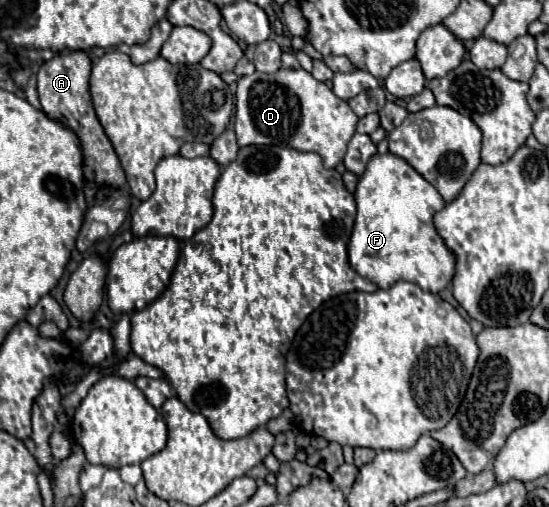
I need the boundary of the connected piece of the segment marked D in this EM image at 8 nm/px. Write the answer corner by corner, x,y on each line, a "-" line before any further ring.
281,68
275,74
253,72
237,82
235,134
239,146
289,146
301,152
315,152
323,158
323,166
335,168
345,158
357,120
359,118
345,100
337,98
325,82
315,80
305,70

